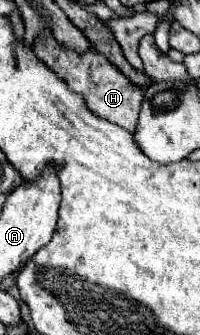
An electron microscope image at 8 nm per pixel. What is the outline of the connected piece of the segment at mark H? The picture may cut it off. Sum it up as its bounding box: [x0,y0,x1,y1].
[32,31,144,133]

